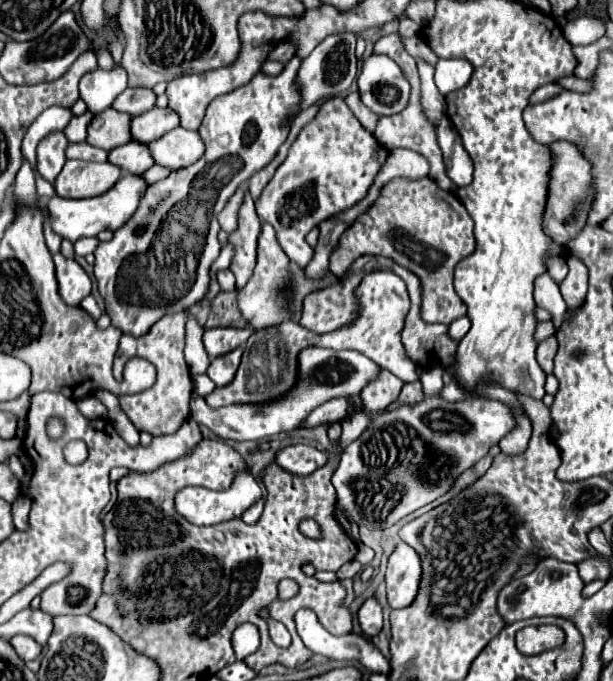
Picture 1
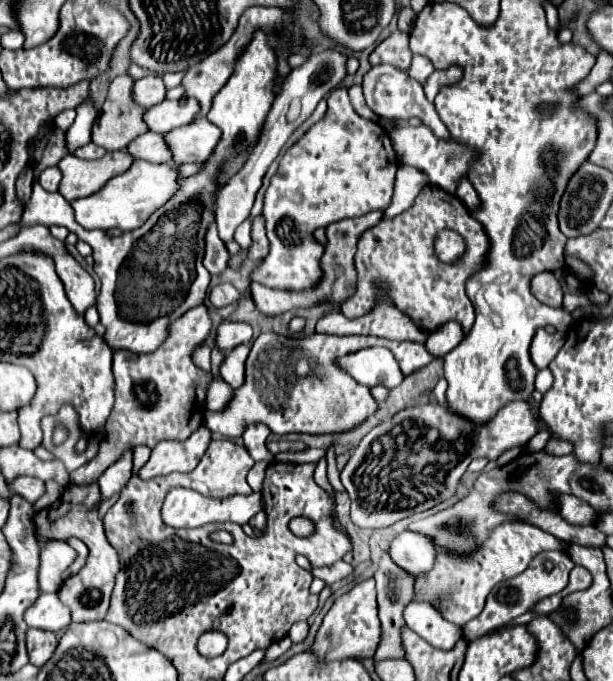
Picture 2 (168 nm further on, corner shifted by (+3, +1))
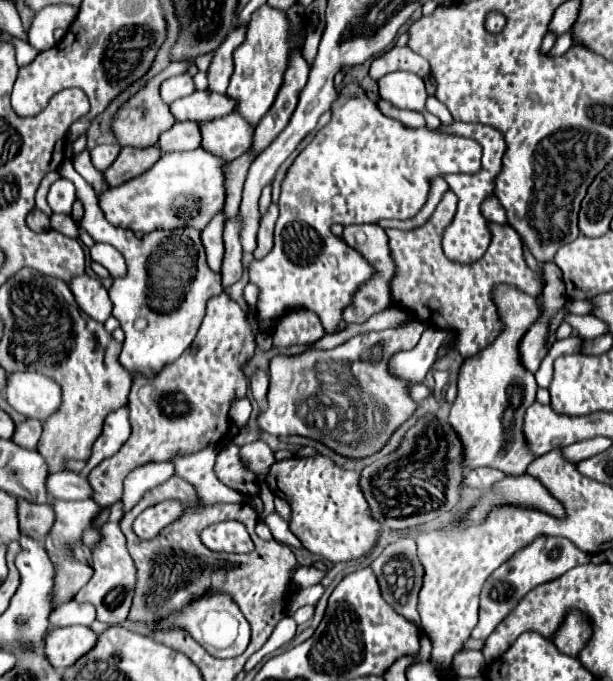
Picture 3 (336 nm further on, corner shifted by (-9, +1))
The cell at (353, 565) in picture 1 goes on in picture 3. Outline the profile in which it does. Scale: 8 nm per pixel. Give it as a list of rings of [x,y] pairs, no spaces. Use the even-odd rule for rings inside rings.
[[[300,567],[292,577],[292,583],[294,587],[310,587],[320,583],[324,577],[326,577],[326,571],[320,571],[316,567]]]

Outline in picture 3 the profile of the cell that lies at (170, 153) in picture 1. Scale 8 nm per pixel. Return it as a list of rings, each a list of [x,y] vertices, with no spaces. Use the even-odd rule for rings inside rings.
[[[230,113],[208,123],[200,123],[200,147],[224,157],[224,161],[232,161],[248,151],[252,133],[254,129],[238,113]]]

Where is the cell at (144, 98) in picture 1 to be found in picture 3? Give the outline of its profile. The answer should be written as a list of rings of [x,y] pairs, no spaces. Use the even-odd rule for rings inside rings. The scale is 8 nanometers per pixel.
[[[186,73],[170,77],[160,85],[160,97],[168,105],[174,103],[180,97],[186,97],[186,95],[192,95],[192,93],[194,93],[194,83],[192,83],[192,77],[186,75]]]

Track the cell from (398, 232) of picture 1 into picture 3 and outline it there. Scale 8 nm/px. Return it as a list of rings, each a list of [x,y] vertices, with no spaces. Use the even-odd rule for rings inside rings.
[[[446,191],[442,201],[438,203],[436,211],[432,213],[432,217],[410,231],[400,231],[400,229],[386,229],[388,233],[388,243],[390,243],[390,253],[394,259],[394,277],[390,281],[390,305],[388,307],[398,307],[402,305],[402,309],[410,311],[420,323],[424,323],[426,327],[440,327],[444,331],[454,331],[460,337],[460,345],[456,347],[458,353],[462,357],[472,357],[476,355],[480,349],[484,349],[488,343],[492,343],[492,339],[496,339],[496,335],[500,333],[502,325],[500,325],[500,317],[496,311],[496,305],[490,299],[490,291],[496,283],[510,283],[516,285],[518,289],[530,293],[530,295],[540,295],[542,289],[546,287],[546,277],[544,271],[540,267],[540,271],[528,269],[526,261],[524,261],[524,253],[522,253],[522,245],[520,245],[520,237],[518,233],[510,227],[510,225],[494,225],[490,223],[490,247],[484,253],[484,257],[476,263],[470,265],[462,265],[462,263],[454,263],[450,261],[444,253],[442,253],[442,245],[440,245],[440,237],[444,227],[450,225],[450,221],[454,219],[456,213],[456,195],[452,191]]]

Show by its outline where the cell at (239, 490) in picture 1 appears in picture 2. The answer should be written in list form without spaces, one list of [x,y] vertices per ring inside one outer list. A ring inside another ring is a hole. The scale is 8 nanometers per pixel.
[[[172,489],[166,495],[164,507],[162,507],[162,519],[166,525],[170,527],[200,527],[206,523],[214,523],[214,521],[232,521],[238,525],[248,523],[258,511],[262,511],[262,497],[260,493],[250,493],[250,495],[234,495],[234,497],[226,497],[226,499],[214,499],[201,495],[191,489]]]

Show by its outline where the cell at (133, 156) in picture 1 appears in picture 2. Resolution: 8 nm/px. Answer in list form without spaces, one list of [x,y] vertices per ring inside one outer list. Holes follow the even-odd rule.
[[[144,133],[138,139],[134,139],[128,145],[128,151],[136,157],[136,159],[144,159],[144,161],[154,161],[154,163],[162,163],[162,161],[172,161],[172,153],[168,149],[168,143],[164,139],[164,135],[160,133]]]

